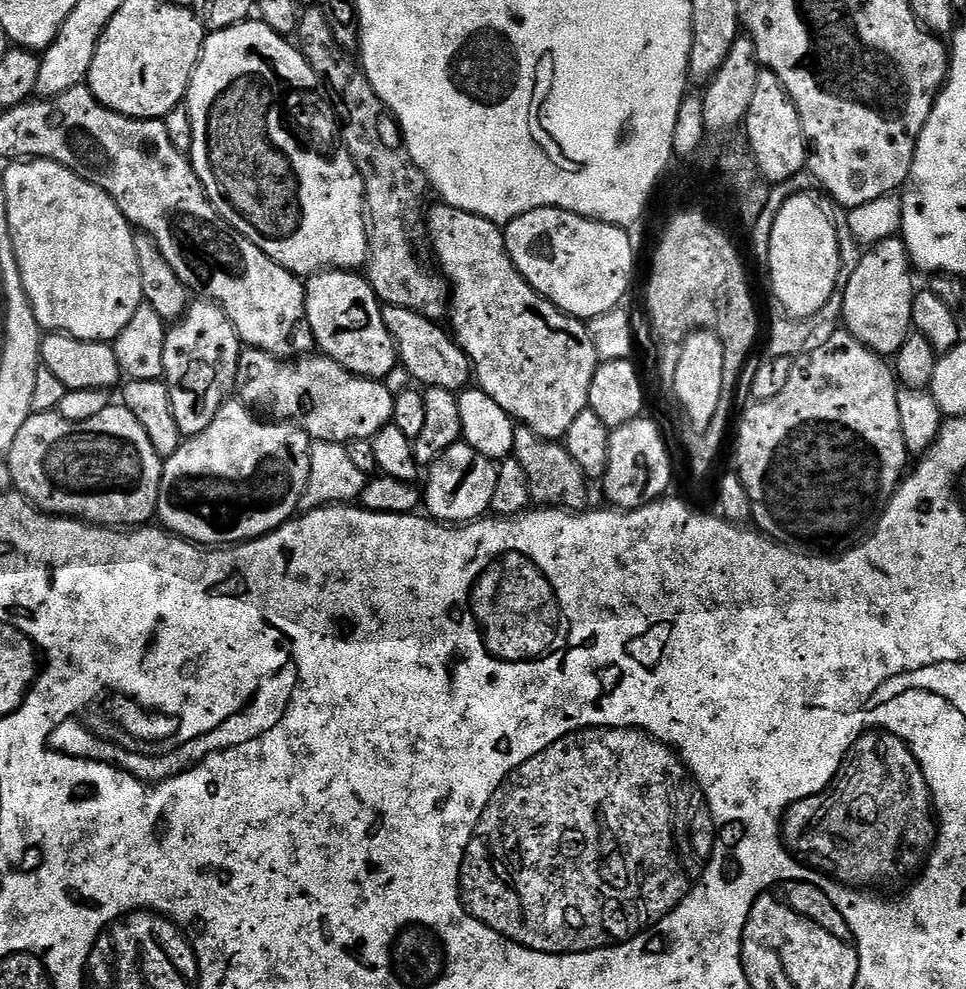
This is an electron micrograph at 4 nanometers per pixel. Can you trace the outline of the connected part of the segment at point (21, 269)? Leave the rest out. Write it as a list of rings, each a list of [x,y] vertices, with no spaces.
[[[31,158],[12,162],[7,165],[4,172],[4,184],[2,191],[6,194],[6,214],[8,215],[8,229],[12,239],[12,249],[18,262],[18,274],[22,278],[22,286],[26,290],[26,298],[34,310],[34,318],[39,322],[45,333],[62,332],[66,336],[73,336],[79,340],[103,340],[105,342],[115,341],[118,334],[134,318],[134,310],[138,310],[144,303],[142,294],[142,278],[138,270],[138,254],[134,254],[134,229],[128,223],[118,206],[98,186],[78,178],[66,166],[62,166],[53,160],[33,160]]]

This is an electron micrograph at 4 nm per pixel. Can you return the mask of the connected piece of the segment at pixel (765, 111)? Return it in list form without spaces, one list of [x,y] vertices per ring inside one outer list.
[[[762,70],[754,85],[754,98],[750,98],[750,110],[742,125],[746,143],[753,151],[754,161],[770,185],[778,185],[805,171],[808,163],[808,140],[802,130],[802,118],[798,118],[798,106],[786,94],[782,82],[772,72]]]

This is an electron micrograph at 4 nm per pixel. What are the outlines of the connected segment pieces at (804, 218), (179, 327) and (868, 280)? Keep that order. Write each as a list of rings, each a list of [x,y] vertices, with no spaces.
[[[808,194],[794,195],[788,201],[786,201],[784,206],[782,206],[777,214],[777,217],[774,220],[773,232],[770,234],[769,260],[766,265],[766,271],[768,271],[768,276],[770,279],[772,279],[772,292],[774,295],[776,295],[777,302],[785,308],[785,310],[783,311],[787,313],[789,317],[795,318],[797,321],[800,322],[804,322],[804,320],[810,319],[811,316],[818,315],[819,312],[822,311],[823,308],[831,302],[832,295],[834,295],[835,292],[837,295],[838,285],[841,283],[842,280],[840,277],[838,238],[835,234],[835,227],[832,224],[832,219],[829,216],[829,213],[825,211],[825,209],[820,209],[819,202],[816,200],[811,200],[811,198],[813,197]]]
[[[203,298],[193,299],[191,303],[189,303],[188,309],[184,311],[183,318],[175,321],[175,323],[168,328],[168,333],[166,334],[166,354],[164,355],[163,381],[170,390],[170,406],[174,406],[174,422],[178,424],[178,430],[180,431],[181,437],[187,438],[202,434],[202,430],[206,430],[206,426],[210,426],[210,422],[214,422],[218,410],[222,410],[222,406],[228,403],[230,397],[237,391],[236,375],[238,374],[238,362],[240,361],[241,351],[242,345],[238,338],[238,334],[234,330],[234,326],[226,318],[224,311],[220,309],[218,305],[213,304],[211,300],[205,300]]]
[[[893,238],[883,240],[877,244],[871,245],[863,253],[861,262],[858,263],[858,270],[845,279],[842,284],[842,296],[844,292],[844,324],[843,327],[858,342],[862,342],[872,352],[877,352],[879,356],[885,358],[895,357],[896,352],[906,342],[912,327],[912,298],[914,287],[912,288],[912,272],[914,265],[908,259],[908,251],[904,245],[903,239]]]

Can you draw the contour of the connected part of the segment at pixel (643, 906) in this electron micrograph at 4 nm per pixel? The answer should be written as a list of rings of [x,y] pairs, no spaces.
[[[582,728],[554,742],[534,758],[522,762],[522,766],[515,768],[492,795],[464,851],[460,898],[469,916],[490,926],[490,930],[502,934],[508,940],[535,952],[561,956],[567,952],[611,948],[613,944],[622,944],[648,931],[683,902],[690,886],[699,880],[708,857],[712,855],[713,839],[712,816],[704,800],[704,791],[696,785],[684,761],[668,745],[635,728]]]

